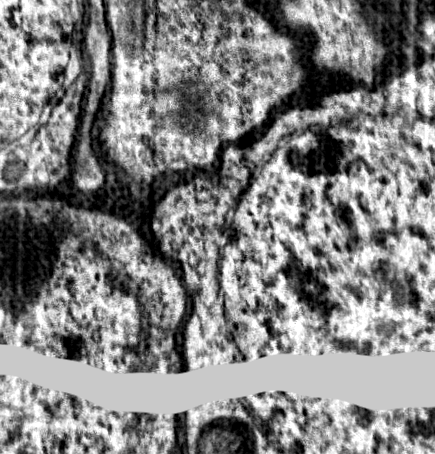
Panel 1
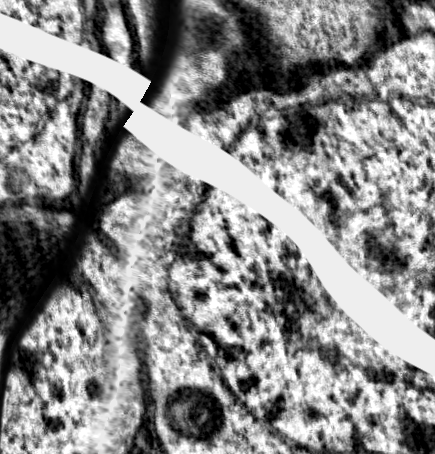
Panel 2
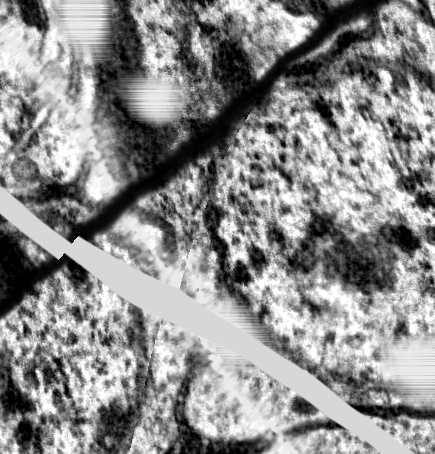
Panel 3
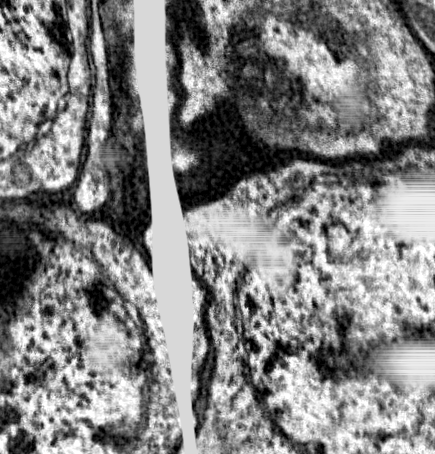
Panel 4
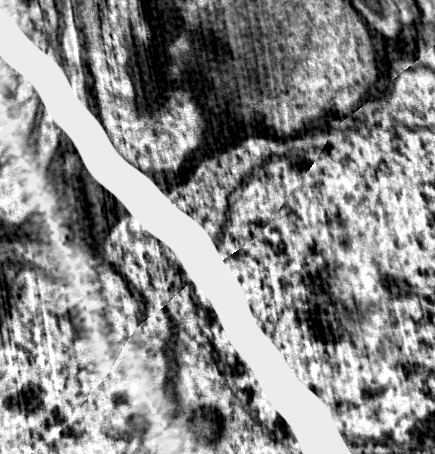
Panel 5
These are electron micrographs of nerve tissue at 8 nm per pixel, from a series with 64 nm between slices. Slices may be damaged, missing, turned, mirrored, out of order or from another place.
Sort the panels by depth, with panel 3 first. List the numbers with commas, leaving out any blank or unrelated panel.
3, 4, 5, 2, 1

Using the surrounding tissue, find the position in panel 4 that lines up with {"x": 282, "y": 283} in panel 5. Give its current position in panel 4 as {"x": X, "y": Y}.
{"x": 291, "y": 321}

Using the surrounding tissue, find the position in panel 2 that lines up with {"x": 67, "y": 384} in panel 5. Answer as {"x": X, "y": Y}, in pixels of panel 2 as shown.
{"x": 62, "y": 347}

